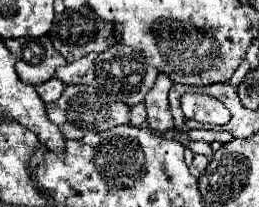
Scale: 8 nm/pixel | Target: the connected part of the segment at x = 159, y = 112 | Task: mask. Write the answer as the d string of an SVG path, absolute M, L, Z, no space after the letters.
M160 73L154 87L146 93L144 105L148 109L148 123L156 131L164 133L174 127L170 109L168 109L168 91L172 87L172 79L166 73Z

